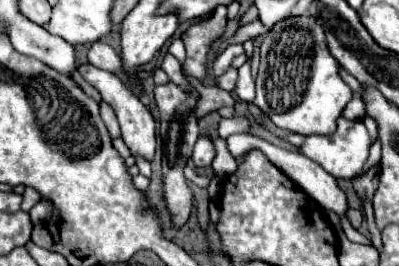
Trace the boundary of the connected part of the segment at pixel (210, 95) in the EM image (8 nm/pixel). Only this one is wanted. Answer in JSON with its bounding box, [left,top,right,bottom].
[185,75,235,119]

